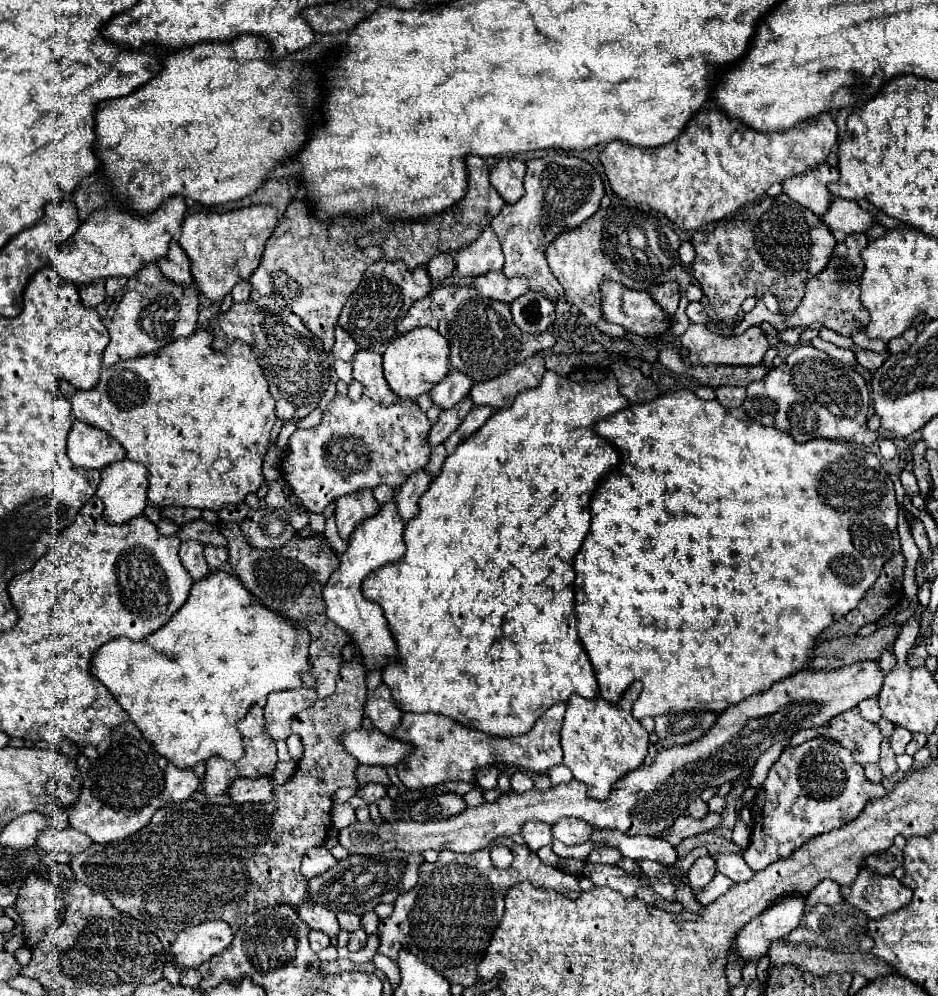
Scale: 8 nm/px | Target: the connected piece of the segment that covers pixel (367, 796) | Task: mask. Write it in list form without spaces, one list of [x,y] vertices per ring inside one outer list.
[[[368,783],[368,787],[360,787],[358,795],[366,801],[366,803],[374,803],[378,799],[382,799],[386,795],[386,787],[380,783]]]

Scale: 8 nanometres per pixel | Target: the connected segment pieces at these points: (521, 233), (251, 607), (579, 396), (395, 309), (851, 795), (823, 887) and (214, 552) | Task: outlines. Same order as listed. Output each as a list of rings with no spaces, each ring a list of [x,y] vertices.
[[[550,153],[546,157],[530,159],[526,165],[528,171],[524,179],[524,197],[514,205],[504,205],[502,211],[492,219],[490,227],[498,235],[502,253],[506,257],[504,273],[510,277],[524,275],[532,283],[532,291],[540,291],[548,299],[556,301],[560,295],[564,295],[564,291],[546,263],[544,249],[560,231],[582,225],[598,211],[604,195],[604,183],[588,161],[572,155]]]
[[[212,571],[208,579],[192,585],[186,605],[180,607],[160,631],[138,643],[126,637],[104,643],[98,653],[94,653],[90,673],[102,681],[120,707],[124,707],[144,741],[148,741],[160,757],[166,757],[176,767],[188,769],[216,755],[226,761],[238,761],[244,753],[242,733],[236,727],[238,719],[242,719],[254,703],[264,707],[266,695],[272,691],[302,687],[302,673],[306,673],[308,667],[308,635],[296,631],[296,627],[288,627],[280,615],[264,611],[264,607],[240,587],[240,579],[224,571]]]
[[[582,369],[582,371],[574,371],[568,377],[562,377],[554,371],[546,371],[540,387],[522,391],[514,399],[512,407],[496,411],[474,435],[462,441],[456,447],[456,451],[446,457],[440,475],[434,477],[434,481],[430,483],[430,491],[426,491],[418,501],[420,513],[414,519],[410,519],[404,527],[404,541],[406,541],[404,559],[394,565],[372,571],[362,583],[364,597],[382,607],[384,617],[388,621],[388,629],[396,639],[396,649],[402,663],[400,659],[388,661],[382,669],[382,681],[388,685],[394,703],[402,711],[438,713],[454,719],[464,727],[478,729],[486,735],[518,737],[528,733],[534,727],[536,719],[554,703],[560,701],[566,703],[568,697],[574,693],[586,699],[594,699],[598,695],[598,683],[590,659],[582,649],[582,643],[576,633],[572,559],[580,551],[582,541],[590,529],[588,503],[592,499],[592,491],[596,489],[596,483],[600,483],[602,475],[612,471],[612,467],[616,467],[616,463],[620,461],[618,451],[606,439],[600,439],[594,433],[594,423],[624,407],[628,407],[628,401],[620,395],[616,377],[610,369]]]
[[[376,261],[372,263],[358,289],[350,295],[338,319],[340,327],[348,331],[360,349],[382,351],[394,337],[398,321],[408,313],[414,301],[422,299],[432,291],[432,279],[426,267],[416,267],[410,271],[402,261]]]
[[[816,737],[798,747],[788,747],[778,757],[778,761],[770,767],[764,785],[758,789],[752,801],[752,821],[754,821],[752,841],[744,851],[744,861],[752,871],[762,871],[772,861],[788,857],[794,849],[804,845],[808,839],[844,827],[848,821],[854,819],[854,815],[860,815],[860,811],[872,797],[882,797],[884,793],[886,789],[880,783],[872,783],[866,779],[864,767],[854,761],[852,753],[832,739]]]
[[[824,879],[820,881],[808,895],[806,895],[806,905],[808,907],[814,907],[818,903],[824,903],[824,905],[836,905],[836,903],[842,903],[842,893],[840,893],[840,885],[838,883],[832,883],[830,879]]]
[[[204,547],[204,559],[212,569],[218,569],[222,563],[226,563],[228,555],[224,547]]]

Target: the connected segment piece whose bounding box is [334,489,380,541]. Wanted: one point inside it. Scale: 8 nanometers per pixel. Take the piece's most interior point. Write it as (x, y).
(351, 509)

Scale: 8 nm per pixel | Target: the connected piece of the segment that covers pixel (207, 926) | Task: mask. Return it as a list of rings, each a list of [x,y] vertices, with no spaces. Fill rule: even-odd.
[[[206,921],[178,933],[170,947],[176,967],[196,969],[232,943],[232,929],[224,921]]]

